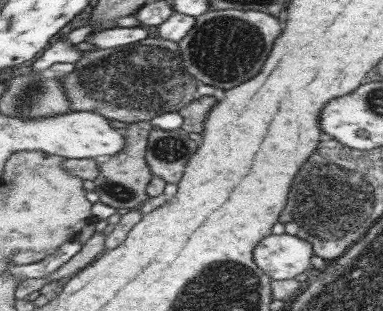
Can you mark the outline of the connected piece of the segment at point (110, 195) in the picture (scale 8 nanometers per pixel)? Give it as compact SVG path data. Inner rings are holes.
M149 120L130 123L126 128L121 129L121 133L126 139L126 144L120 153L113 157L100 158L99 175L95 182L94 191L99 195L99 200L109 207L119 211L136 210L141 204L149 199L147 193L148 185L154 178L154 174L147 163L147 146L151 138L151 132L155 129L150 125Z

